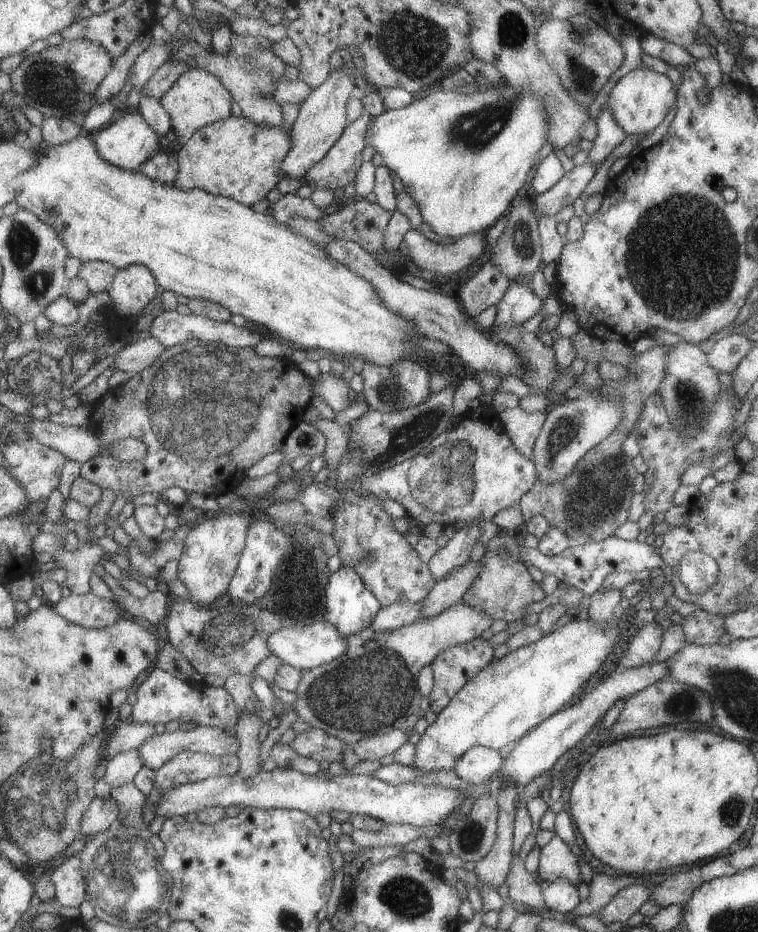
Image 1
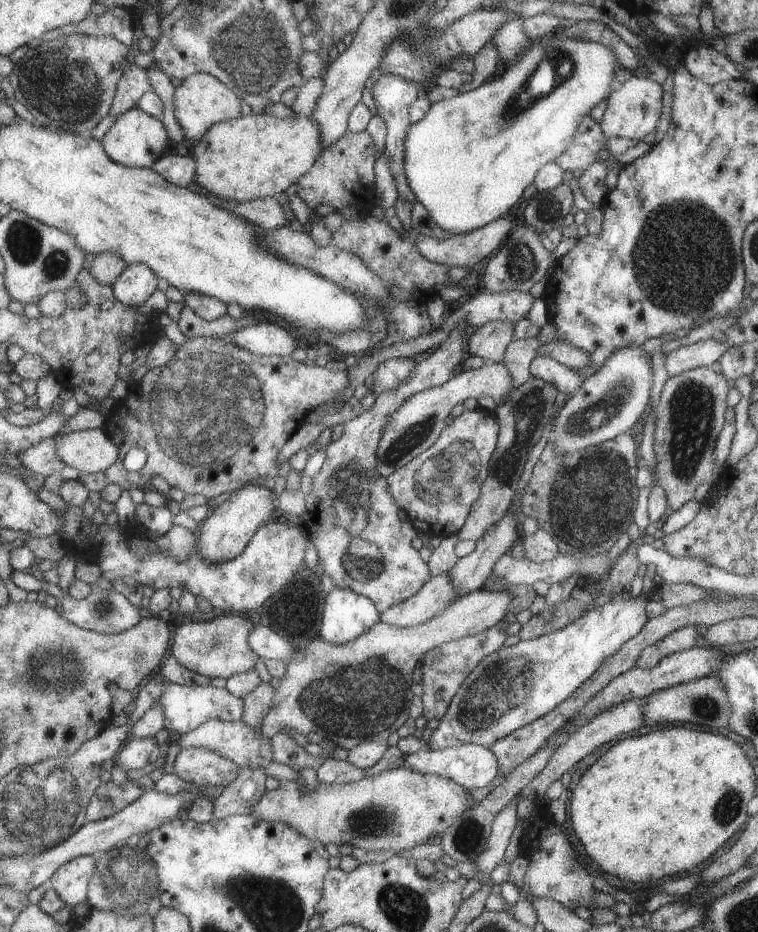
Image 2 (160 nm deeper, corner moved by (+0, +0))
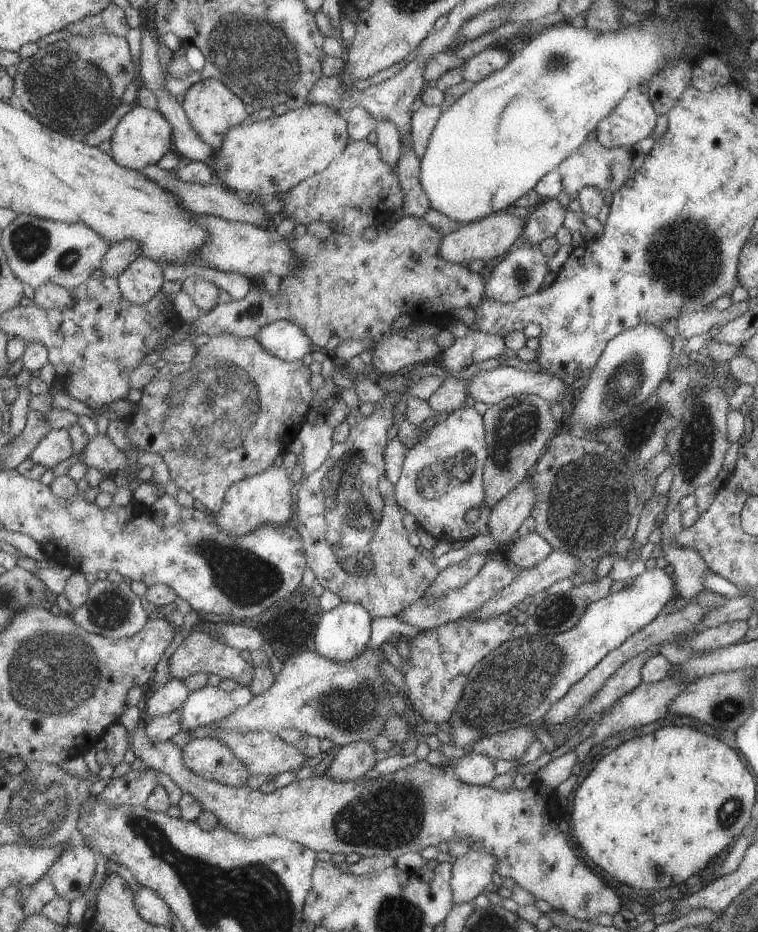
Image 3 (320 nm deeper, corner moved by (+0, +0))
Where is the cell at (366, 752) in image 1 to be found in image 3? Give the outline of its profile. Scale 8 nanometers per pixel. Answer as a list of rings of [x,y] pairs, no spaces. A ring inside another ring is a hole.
[[[355,741],[337,748],[324,776],[335,781],[359,779],[380,758],[368,741]]]

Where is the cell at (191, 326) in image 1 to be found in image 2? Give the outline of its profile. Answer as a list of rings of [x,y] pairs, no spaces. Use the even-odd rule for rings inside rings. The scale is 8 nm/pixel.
[[[271,322],[245,326],[223,340],[255,355],[290,357],[291,352],[297,349],[295,338],[285,328]]]

